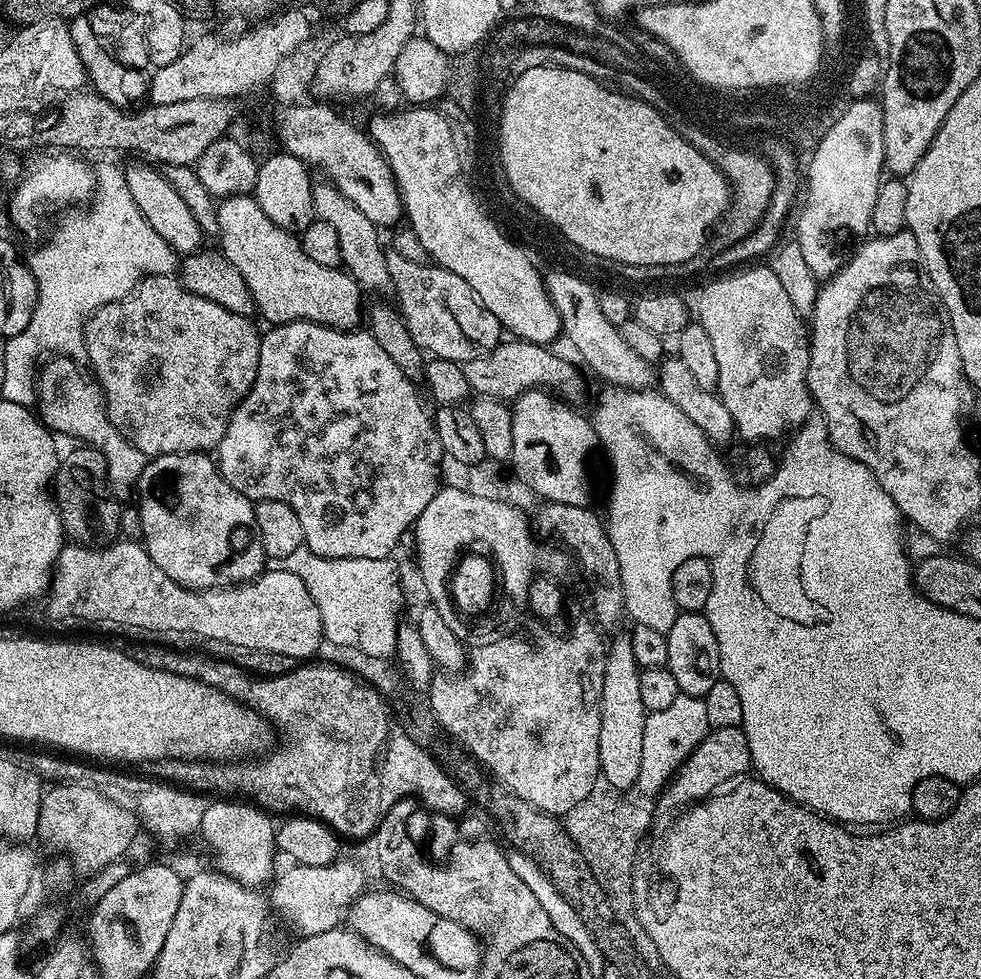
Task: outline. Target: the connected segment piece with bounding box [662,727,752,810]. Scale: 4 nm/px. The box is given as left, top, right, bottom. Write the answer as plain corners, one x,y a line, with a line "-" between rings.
743,727
712,728
704,741
689,754
684,764
677,769
671,783
668,784
666,791
663,793
663,807
665,804
668,808
680,810
685,806
703,802
717,790
731,785
737,778
743,777
747,773
744,771
749,771
751,768
750,742
746,742

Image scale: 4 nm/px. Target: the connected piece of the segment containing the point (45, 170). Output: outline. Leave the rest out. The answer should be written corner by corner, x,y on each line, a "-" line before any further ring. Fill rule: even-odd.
44,150
39,154
33,155
32,161
25,163
22,168
22,175
15,181
12,197
8,200
8,216
12,219
12,224
18,231
28,235
36,236
39,234
39,227
47,218
47,212
52,212
55,208
59,210
71,206
84,206
91,201
96,190
96,174
93,165
88,165
83,155
73,154
68,150

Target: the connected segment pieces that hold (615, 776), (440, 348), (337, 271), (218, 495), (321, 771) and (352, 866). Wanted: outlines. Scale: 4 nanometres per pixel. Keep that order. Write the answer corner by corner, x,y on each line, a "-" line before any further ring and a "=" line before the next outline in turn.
627,635
609,643
607,647
606,677
603,678
599,720
600,773
611,786
625,792
637,783
642,766
642,742
648,713
642,706
639,693
639,668
=
389,251
385,258
389,267
391,287
396,290
398,307
410,338
429,357
465,362
488,355
501,343
502,329
498,318
482,306
470,286
458,274
441,268
435,262
423,264
402,258
=
255,195
227,196
216,205
218,214
218,244
219,251
242,274
246,286
250,286
250,294
256,303
257,313
265,316
269,325
289,324
295,320
309,320
315,324
325,324
331,328
337,328
343,332
355,329
356,324
362,320
362,308
360,312
360,295
362,289
354,277
340,268
330,266
318,266
307,256
306,250
302,250
299,235
282,230
282,226
274,226
262,206
258,206
=
175,452
174,454
158,456
149,459
148,465
144,467
140,475
138,496
140,492
141,500
140,505
138,505
138,511
142,522
143,546
150,554
153,562
158,566
158,570
162,570
162,574
174,578
174,582
178,582
183,588
203,590
205,588
227,588
237,584
247,584
249,580
255,580
261,572
265,571
266,557
262,550
260,536
256,532
256,509
253,501
242,495
238,490
234,490
234,486
230,486
230,482
226,482
226,478
220,475
217,461
213,457
211,460
210,457
211,455
202,452
=
174,654
171,655
172,658
159,660
158,664
159,667
167,669
168,672
176,672
180,676
188,676
192,680
200,680
204,684
209,684
211,688
216,688
219,692
224,692
227,696
234,697
234,699
240,701
240,703
247,704
248,707
260,713
277,733
288,732
288,740
292,743
292,748
278,749
279,747
277,747
275,750
269,751
267,755
261,759
265,759
261,764
248,764
252,762
165,762
163,760
153,760
150,764
150,768
152,768
152,771
150,771
151,778
164,781
174,787
184,788
186,791
198,792
209,798
239,798
241,801
255,804
257,808
263,808
264,811
269,814
288,812
284,814
299,814
301,816
307,816
310,820
320,820
327,828
331,828
332,831
336,833
337,837
340,838
349,836
352,840
360,840
363,836
371,837
379,827
379,823
382,819
382,809
380,807
380,799
378,798
376,776
373,776
372,773
373,753
376,752
377,745
380,744
382,737
384,737
385,729
384,708
381,707
381,703
385,700
385,697
381,695
381,692
373,688
371,684
368,684
367,681
361,679
355,673
348,671
347,668
337,666
336,664
334,666
332,664
312,664
316,662
304,662
290,673
284,673
281,676
265,676
255,675
230,660
217,659
207,654
197,655
198,656
192,656
187,660
187,655
=
337,859
330,866
292,864
271,881
270,904
284,920
292,923
297,937
322,934
322,930
339,928
345,923
348,907
365,891
364,872
352,860

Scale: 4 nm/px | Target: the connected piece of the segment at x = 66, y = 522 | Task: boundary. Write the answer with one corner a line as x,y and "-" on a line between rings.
76,446
68,457
59,461
54,477
54,499
60,511
60,521
64,527
64,535
69,541
89,546
103,546
115,541
121,535
121,505
108,486
108,464
104,461
104,453
95,446

